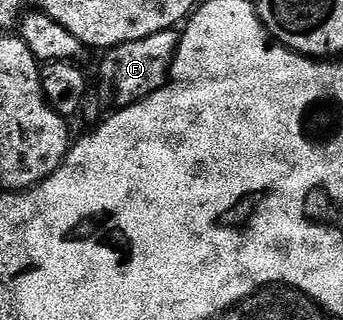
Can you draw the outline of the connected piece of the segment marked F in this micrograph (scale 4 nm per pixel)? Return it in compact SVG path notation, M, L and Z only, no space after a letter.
M167 28L158 34L150 34L150 38L107 49L100 60L100 88L108 92L108 100L113 104L111 107L116 110L128 108L163 86L168 80L179 44L180 32Z

